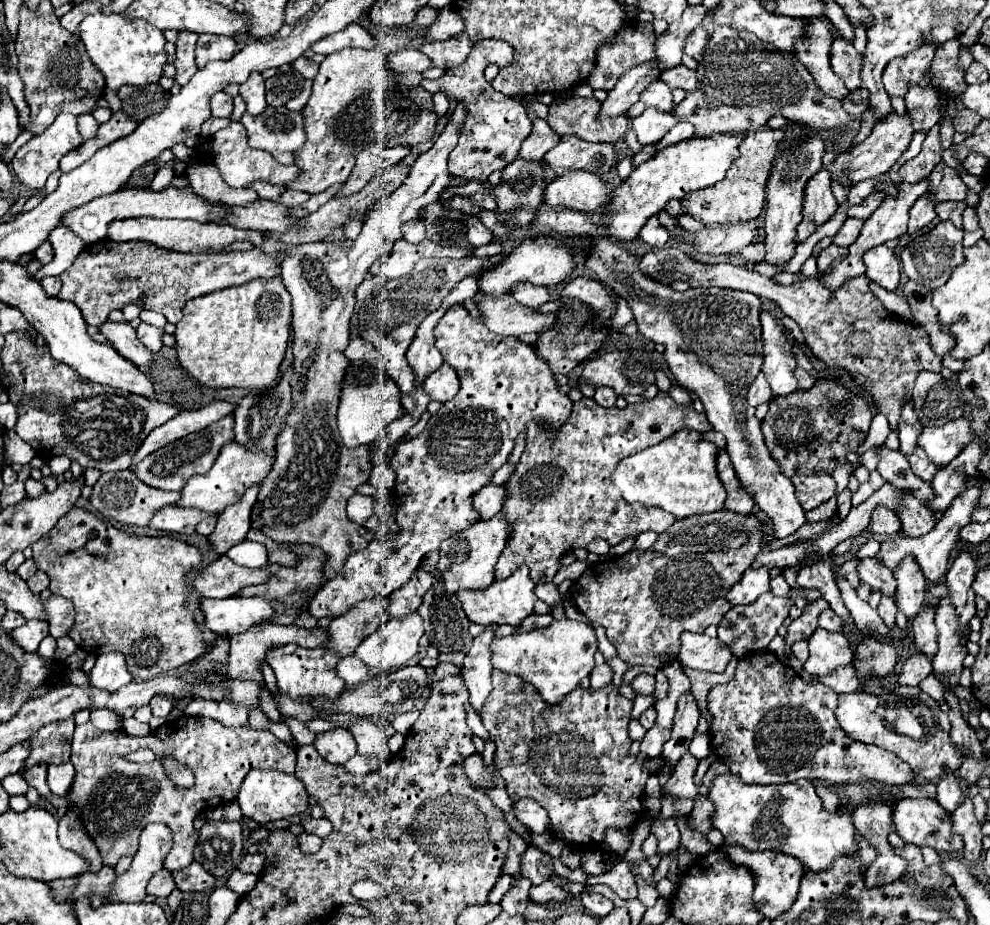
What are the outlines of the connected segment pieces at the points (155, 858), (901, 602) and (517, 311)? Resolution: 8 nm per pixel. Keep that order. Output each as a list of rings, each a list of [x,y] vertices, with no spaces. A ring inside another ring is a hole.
[[[151,823],[143,829],[139,851],[133,857],[131,869],[117,877],[107,901],[143,901],[149,879],[163,869],[163,861],[173,847],[171,829],[165,823]]]
[[[907,555],[893,569],[893,575],[897,579],[897,593],[895,593],[897,607],[911,619],[921,611],[925,601],[927,581],[923,577],[923,571],[919,569],[917,561],[911,555]]]
[[[511,295],[507,299],[485,299],[479,303],[479,311],[489,331],[497,335],[541,333],[557,321],[557,315],[543,315],[531,307],[523,307]]]

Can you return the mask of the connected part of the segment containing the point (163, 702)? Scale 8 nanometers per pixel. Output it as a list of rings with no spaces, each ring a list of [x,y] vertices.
[[[155,695],[155,697],[149,701],[149,705],[151,705],[155,717],[167,717],[169,711],[171,711],[171,707],[173,707],[171,699],[165,697],[165,695]]]

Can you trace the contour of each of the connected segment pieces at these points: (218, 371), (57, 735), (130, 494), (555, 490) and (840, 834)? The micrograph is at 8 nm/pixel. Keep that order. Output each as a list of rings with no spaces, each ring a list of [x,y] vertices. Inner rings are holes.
[[[253,279],[239,287],[227,287],[183,307],[183,319],[175,329],[179,363],[201,385],[211,389],[241,387],[265,389],[279,377],[291,331],[291,295],[281,279]]]
[[[74,717],[59,720],[47,725],[45,729],[31,735],[31,755],[25,761],[25,769],[37,763],[59,765],[69,761],[71,753],[71,737],[76,723]],[[53,729],[53,731],[51,731]]]
[[[131,469],[125,471],[113,471],[113,473],[103,473],[101,479],[95,483],[93,487],[93,495],[91,495],[91,505],[103,513],[105,519],[111,521],[119,521],[121,525],[147,525],[151,521],[151,517],[165,505],[173,505],[179,501],[179,493],[171,493],[171,491],[161,491],[161,489],[153,489],[145,483],[139,483],[139,479],[135,479],[135,473]]]
[[[663,391],[655,399],[625,409],[601,407],[595,399],[583,397],[573,403],[569,419],[553,431],[555,439],[545,435],[541,421],[531,419],[525,451],[507,481],[511,495],[507,495],[503,513],[513,527],[513,537],[495,565],[495,579],[507,579],[519,565],[527,563],[533,583],[551,583],[559,571],[559,559],[577,547],[587,547],[593,539],[605,539],[613,547],[643,531],[667,531],[675,517],[659,507],[631,507],[611,483],[611,471],[627,455],[635,455],[683,427],[705,433],[711,423],[693,405],[679,405]]]
[[[725,773],[713,779],[707,797],[715,805],[711,825],[723,833],[725,845],[741,845],[747,851],[781,851],[797,857],[811,871],[825,869],[837,855],[857,851],[851,813],[829,815],[807,779],[785,785],[747,785],[739,775]]]

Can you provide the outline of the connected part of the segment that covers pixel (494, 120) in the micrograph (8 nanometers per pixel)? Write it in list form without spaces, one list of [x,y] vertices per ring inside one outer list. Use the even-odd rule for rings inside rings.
[[[481,39],[479,43],[475,43],[469,57],[459,67],[447,69],[445,75],[439,79],[433,79],[433,81],[423,79],[419,83],[419,87],[423,87],[431,95],[445,93],[447,99],[463,103],[463,107],[467,111],[465,123],[461,127],[459,143],[449,157],[449,173],[453,177],[477,179],[477,181],[485,183],[493,171],[505,169],[517,157],[521,143],[531,133],[531,119],[527,117],[521,103],[495,91],[491,87],[491,83],[487,83],[483,77],[483,71],[489,63],[495,63],[500,68],[504,68],[511,64],[513,56],[514,49],[507,41]]]

